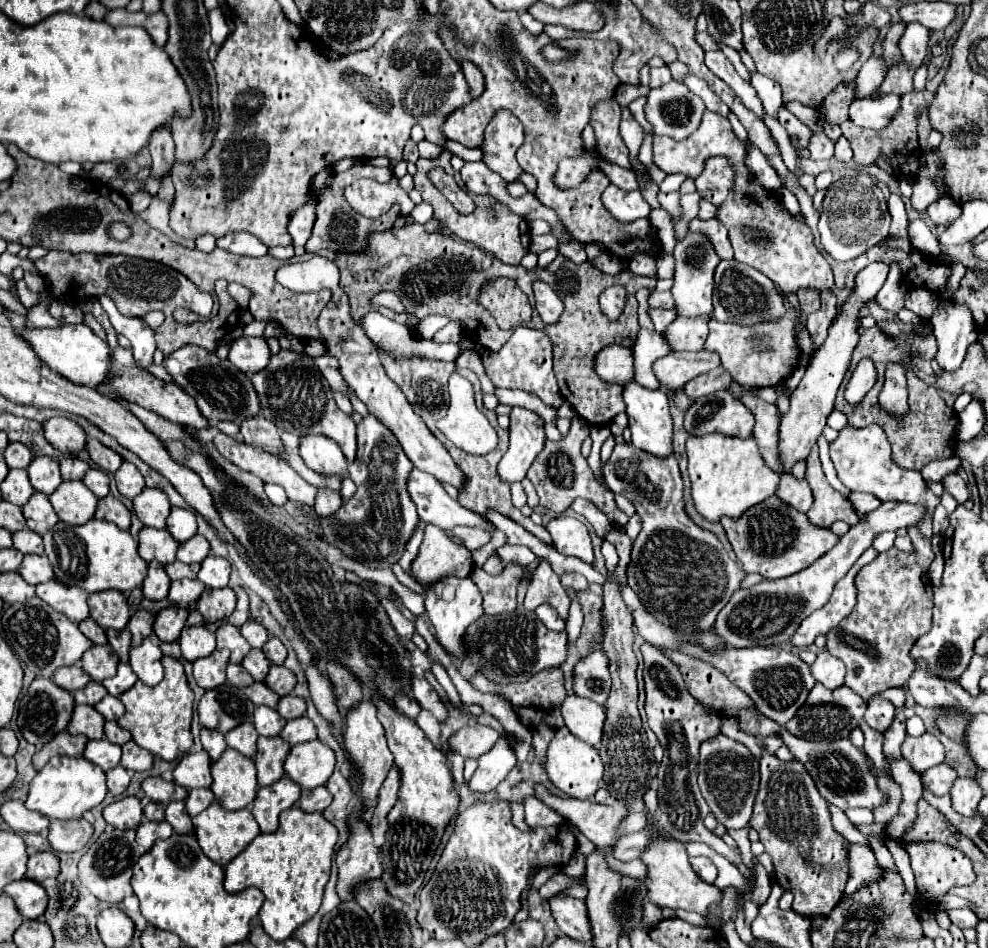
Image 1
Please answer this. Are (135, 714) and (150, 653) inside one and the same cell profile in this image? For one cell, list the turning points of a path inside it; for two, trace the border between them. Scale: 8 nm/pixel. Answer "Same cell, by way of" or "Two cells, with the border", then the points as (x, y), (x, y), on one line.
Two cells, with the border (139, 680), (146, 683), (146, 685), (158, 685), (165, 675), (164, 666), (161, 662), (163, 656)

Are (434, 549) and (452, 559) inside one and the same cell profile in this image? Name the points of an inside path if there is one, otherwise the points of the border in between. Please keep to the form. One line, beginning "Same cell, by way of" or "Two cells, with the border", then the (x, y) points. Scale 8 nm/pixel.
Same cell, by way of (442, 558)

